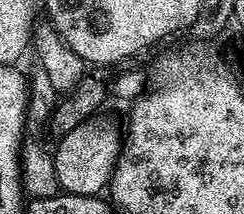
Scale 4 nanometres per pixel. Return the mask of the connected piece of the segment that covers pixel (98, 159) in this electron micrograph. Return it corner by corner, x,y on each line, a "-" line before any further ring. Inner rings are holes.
92,116
58,138
59,146
53,149
53,156
57,167
57,183
64,193
94,197
110,186
111,172
115,170
121,152
121,129
109,118
99,116

